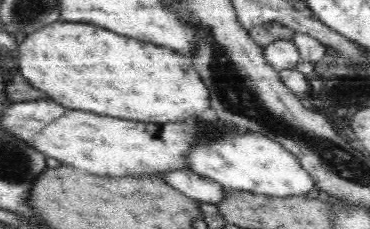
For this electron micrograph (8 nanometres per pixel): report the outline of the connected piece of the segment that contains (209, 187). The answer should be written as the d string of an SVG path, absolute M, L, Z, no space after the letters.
M190 169L178 170L176 173L168 173L160 177L184 195L200 202L217 205L225 198L226 188L223 185L213 179L202 177Z

